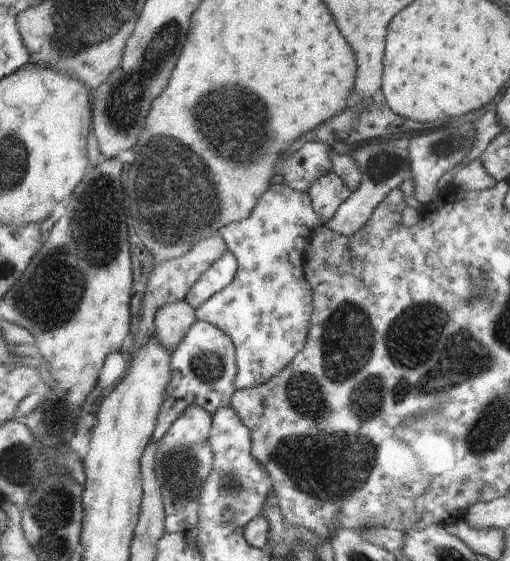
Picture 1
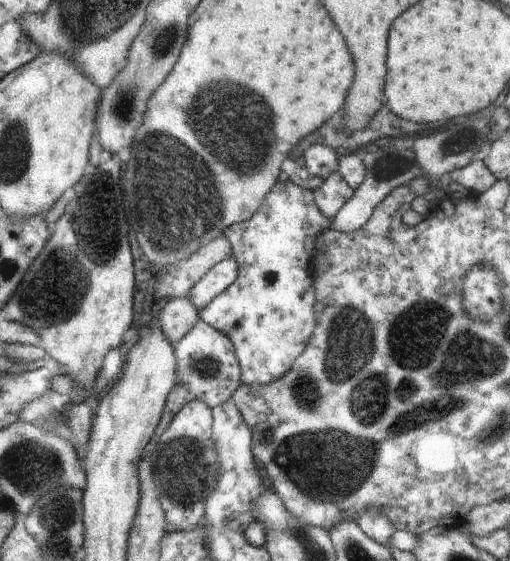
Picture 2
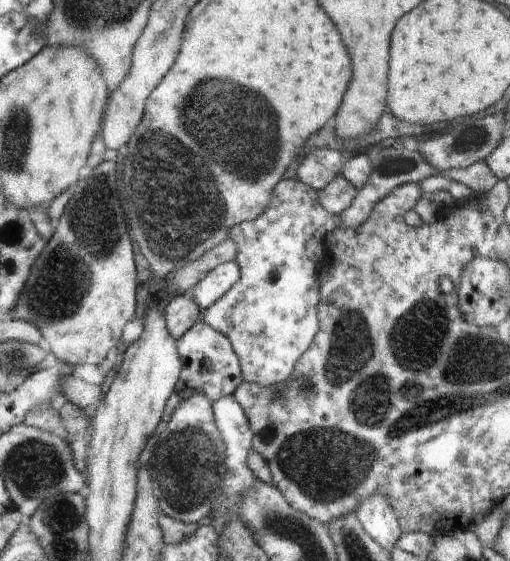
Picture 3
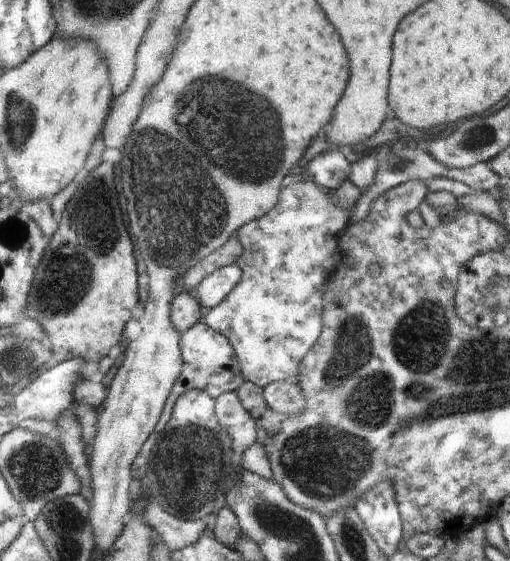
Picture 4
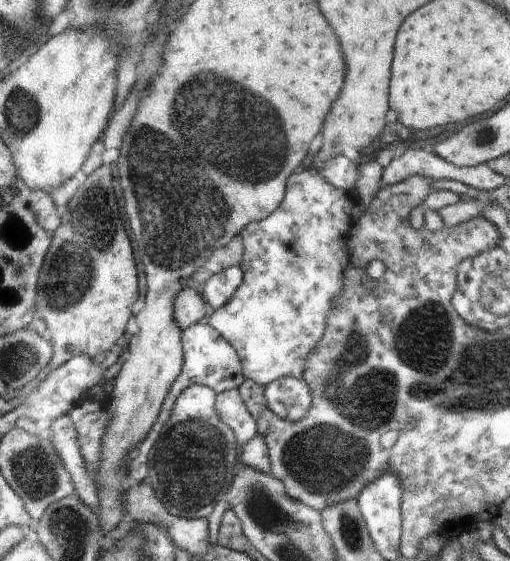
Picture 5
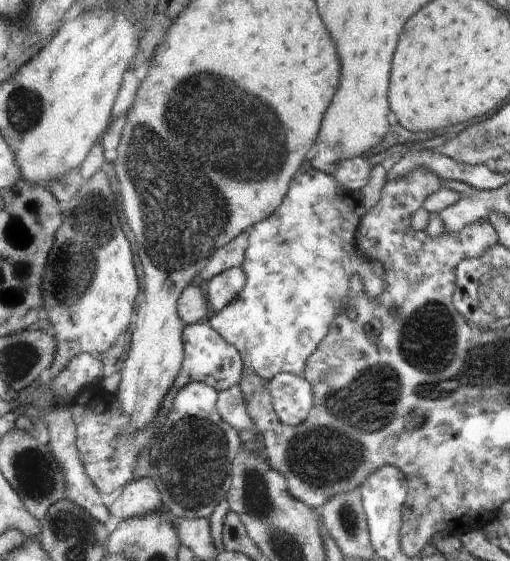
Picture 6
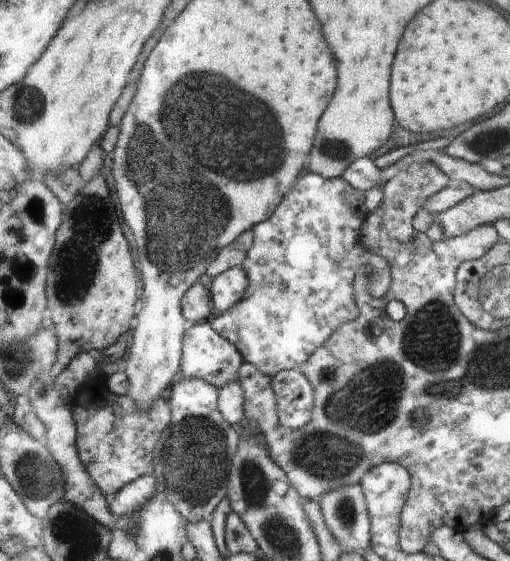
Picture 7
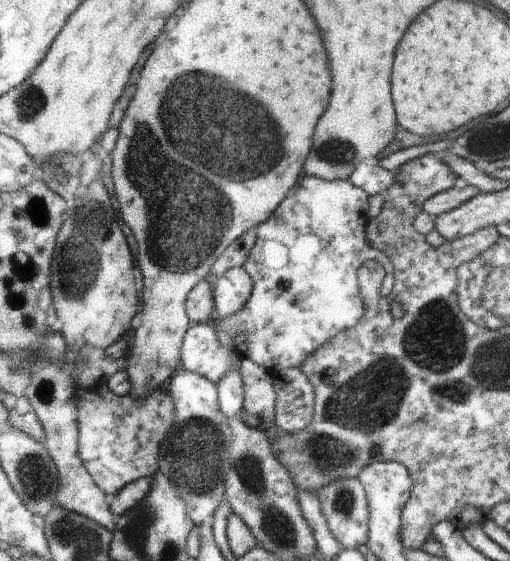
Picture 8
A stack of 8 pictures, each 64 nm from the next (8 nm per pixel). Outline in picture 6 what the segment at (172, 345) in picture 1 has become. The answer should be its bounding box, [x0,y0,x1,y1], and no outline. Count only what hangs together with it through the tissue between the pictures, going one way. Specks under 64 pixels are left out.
[177,281,213,325]

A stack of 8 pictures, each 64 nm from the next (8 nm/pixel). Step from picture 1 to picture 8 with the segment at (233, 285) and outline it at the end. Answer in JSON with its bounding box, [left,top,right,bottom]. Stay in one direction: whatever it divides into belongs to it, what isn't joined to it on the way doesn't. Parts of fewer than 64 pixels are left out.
[211,175,395,419]

